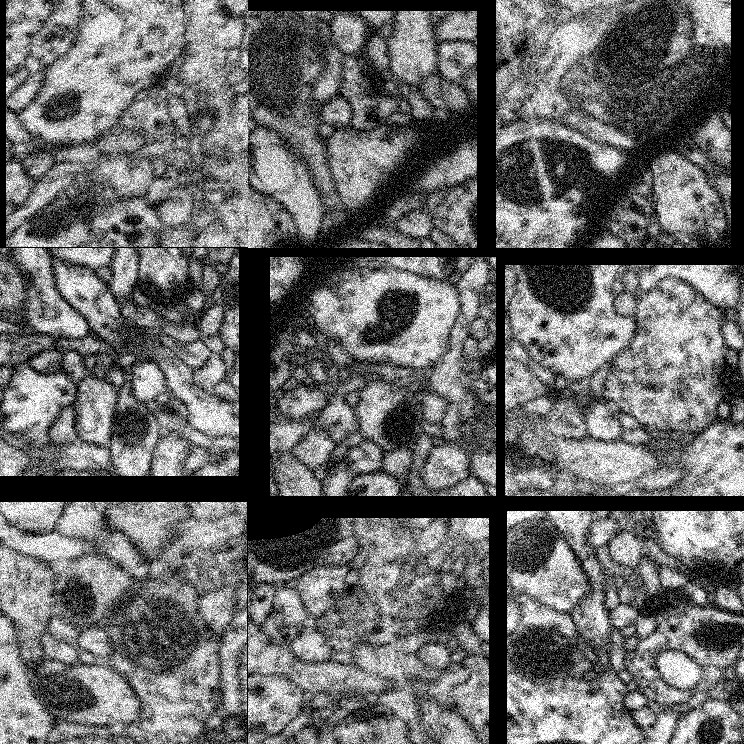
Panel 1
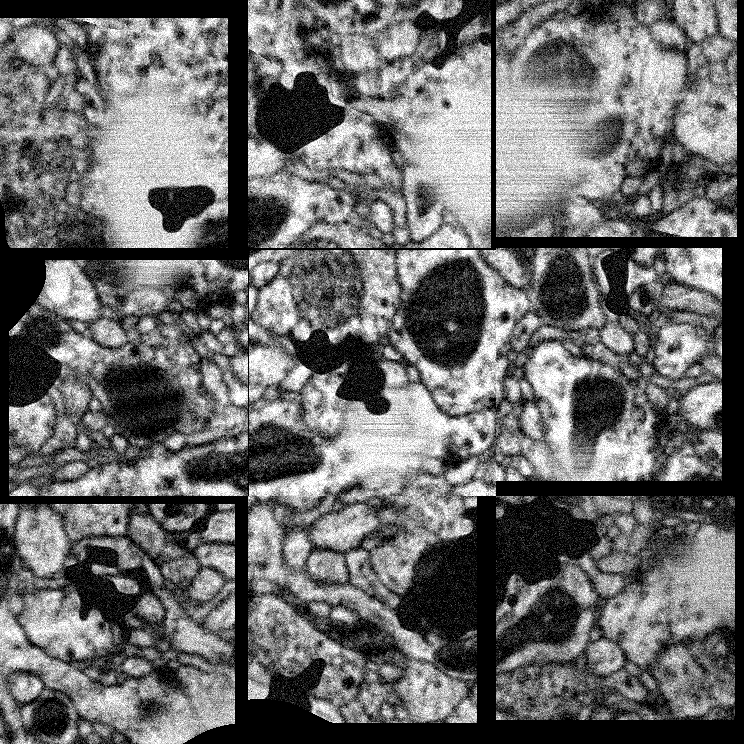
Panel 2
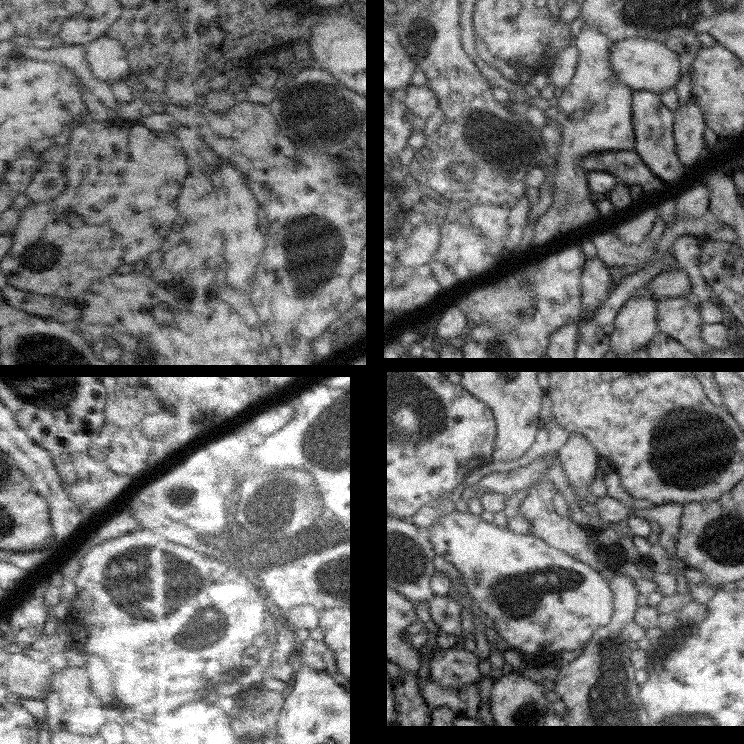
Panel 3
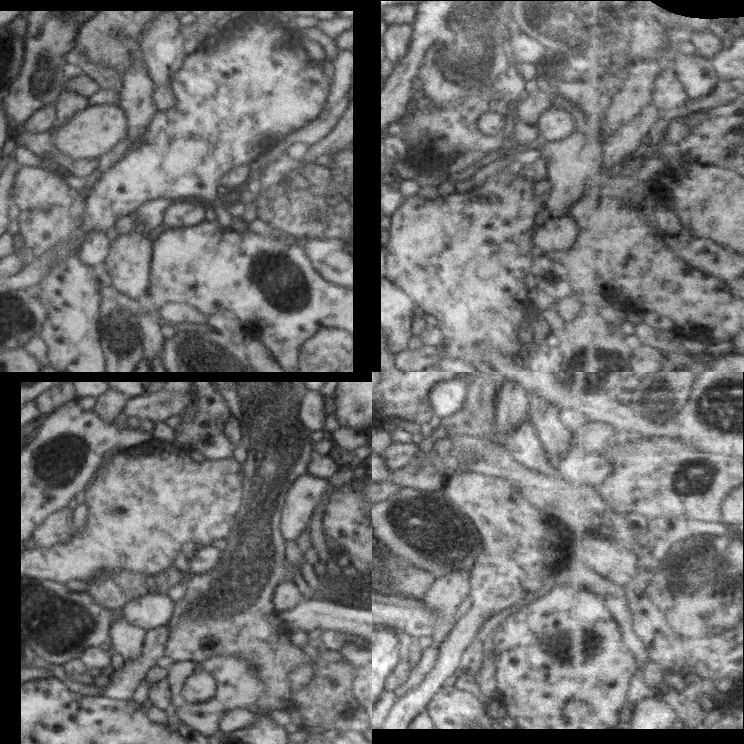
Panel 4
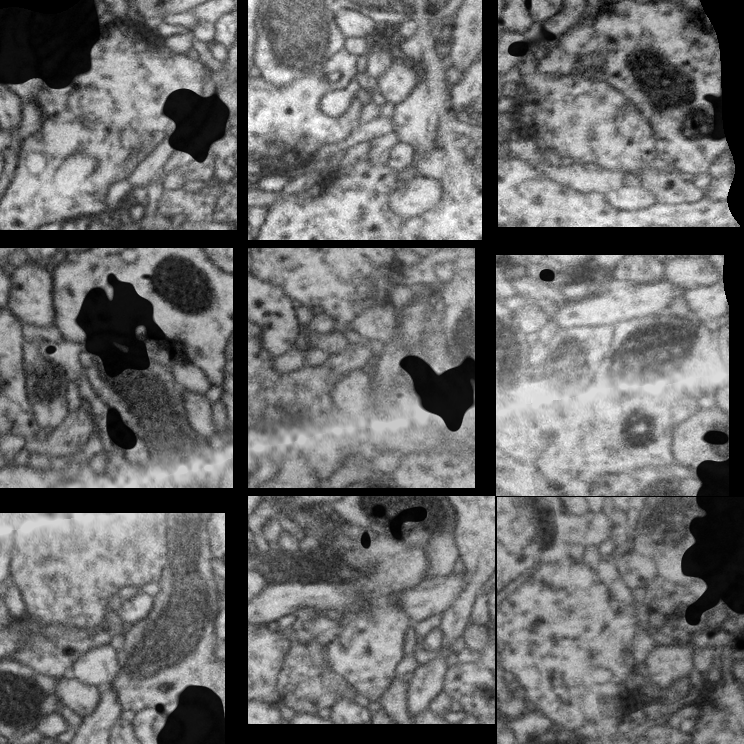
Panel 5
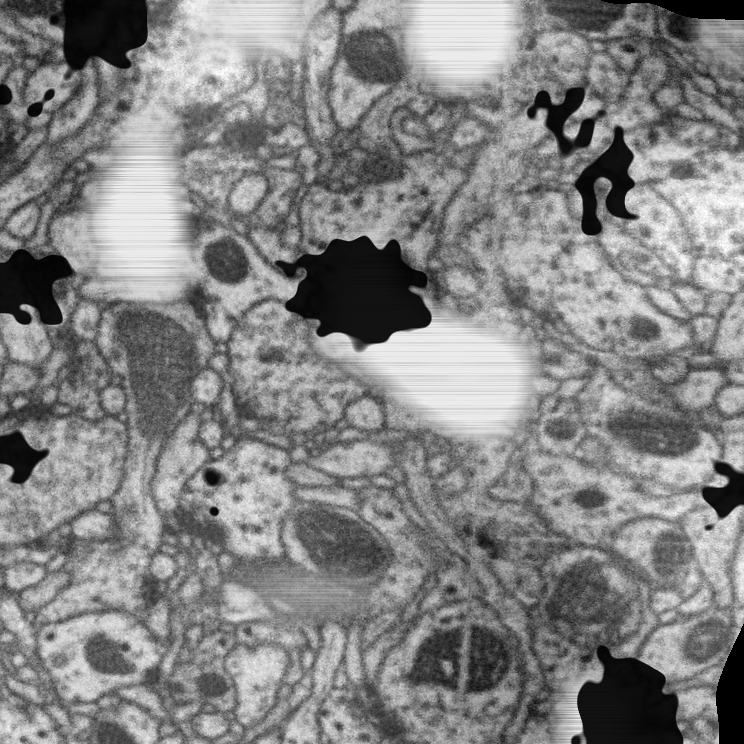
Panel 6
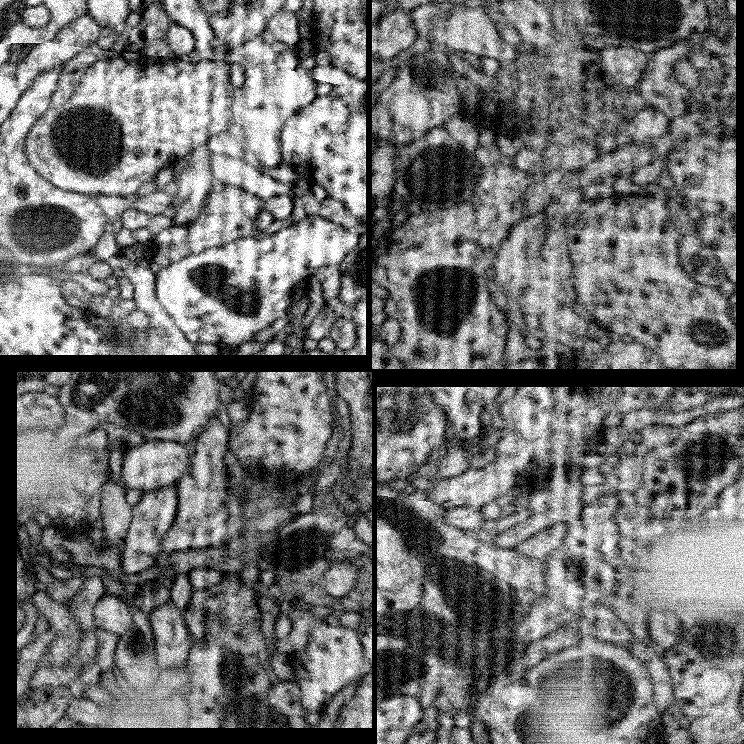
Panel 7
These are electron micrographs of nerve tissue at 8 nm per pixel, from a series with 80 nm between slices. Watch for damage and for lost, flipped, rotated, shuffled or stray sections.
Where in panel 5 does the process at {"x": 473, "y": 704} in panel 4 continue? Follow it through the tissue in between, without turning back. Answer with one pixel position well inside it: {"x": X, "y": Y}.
{"x": 471, "y": 685}

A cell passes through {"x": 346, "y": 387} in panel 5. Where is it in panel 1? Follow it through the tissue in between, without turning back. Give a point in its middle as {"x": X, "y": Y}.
{"x": 603, "y": 423}

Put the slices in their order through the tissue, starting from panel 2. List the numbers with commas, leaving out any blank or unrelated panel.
2, 3, 7, 1, 6, 4, 5

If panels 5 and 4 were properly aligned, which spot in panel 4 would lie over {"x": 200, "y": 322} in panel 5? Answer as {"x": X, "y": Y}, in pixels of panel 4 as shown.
{"x": 283, "y": 319}

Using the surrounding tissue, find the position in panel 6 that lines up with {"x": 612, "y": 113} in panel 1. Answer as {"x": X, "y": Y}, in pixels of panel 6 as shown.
{"x": 386, "y": 611}

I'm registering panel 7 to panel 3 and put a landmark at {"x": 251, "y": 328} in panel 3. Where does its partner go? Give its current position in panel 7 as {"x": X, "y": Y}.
{"x": 512, "y": 401}

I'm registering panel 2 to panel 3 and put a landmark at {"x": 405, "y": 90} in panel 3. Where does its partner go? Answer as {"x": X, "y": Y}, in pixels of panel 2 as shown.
{"x": 93, "y": 318}

